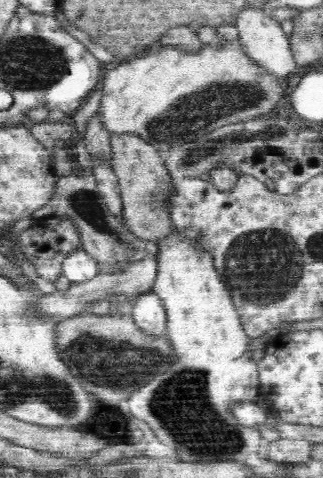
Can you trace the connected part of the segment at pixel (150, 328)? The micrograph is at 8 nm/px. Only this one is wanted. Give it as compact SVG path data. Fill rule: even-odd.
M152 290L134 297L131 316L137 323L137 327L149 337L160 337L166 334L165 307Z

